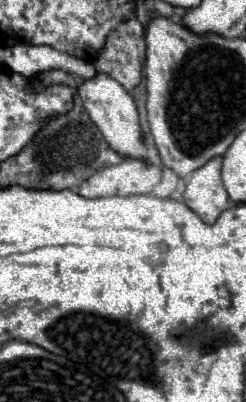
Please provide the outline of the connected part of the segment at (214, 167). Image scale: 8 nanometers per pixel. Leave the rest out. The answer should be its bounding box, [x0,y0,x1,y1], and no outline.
[184,156,230,222]

